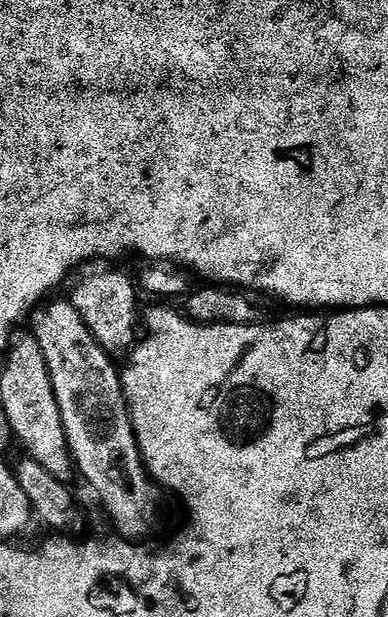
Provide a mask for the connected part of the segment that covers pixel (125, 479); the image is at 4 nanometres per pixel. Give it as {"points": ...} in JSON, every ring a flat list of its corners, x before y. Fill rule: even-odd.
{"points":[[66,298,59,299,56,303,52,301,44,302,42,305,35,308,30,316,30,330,33,332,37,345,41,345,41,353,45,353,45,365,49,365,49,377,53,381,53,393,57,397,57,409,61,409,61,425,65,425,65,437,67,444,71,450,73,467,76,472,83,474,83,479,89,486,95,490,97,498,103,502,103,507,107,510,109,518,115,522,115,527,124,535,125,538,131,539,127,541,147,541,151,534,155,531,155,526,159,523,159,494,161,488,150,475,147,474,147,466,143,463,143,458,139,452,139,442,135,436,135,426,131,420,131,410,127,408,127,395,123,391,123,381,121,378,120,368,115,368,116,360,108,355,105,349,101,349,101,345,93,337,93,333,89,333,89,329,85,325,85,321,81,317,81,313,77,313,77,309]]}

